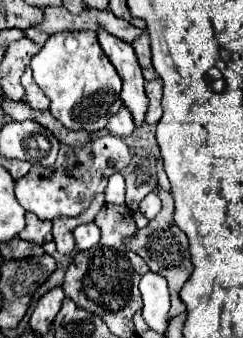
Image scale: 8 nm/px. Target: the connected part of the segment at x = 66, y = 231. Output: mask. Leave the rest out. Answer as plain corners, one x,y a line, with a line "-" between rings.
97,194
97,196
93,198
91,206
89,206
83,214
73,216
73,218
61,216
61,218
53,220
53,242
57,244
57,250
59,250
61,254
71,254
71,252
73,252
73,248
75,248
73,230
75,230
77,226
81,226
81,224
93,222
103,204
105,204
105,194

